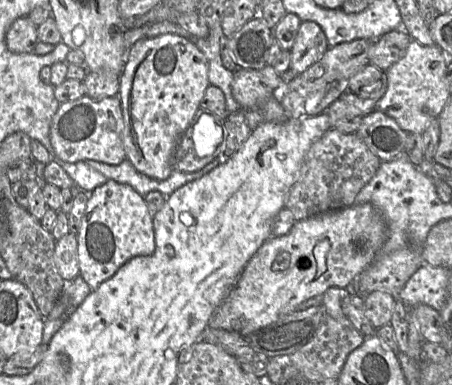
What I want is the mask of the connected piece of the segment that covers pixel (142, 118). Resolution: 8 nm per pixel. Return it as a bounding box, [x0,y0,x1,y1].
[119,33,210,180]

